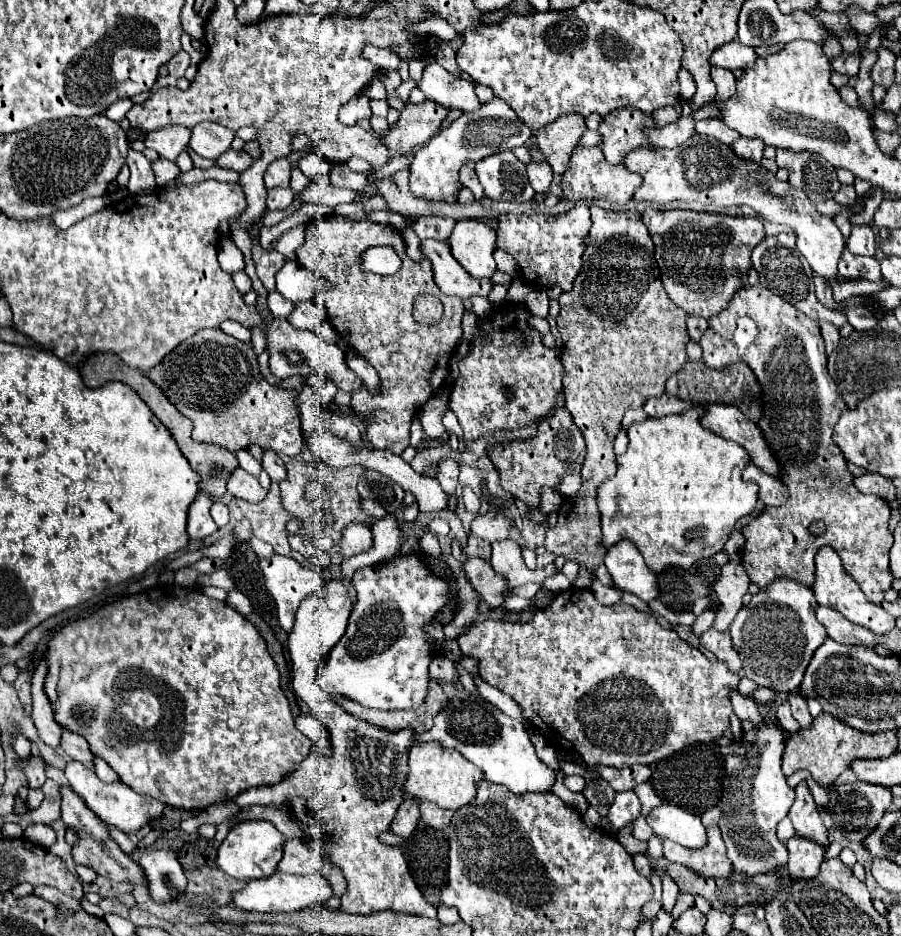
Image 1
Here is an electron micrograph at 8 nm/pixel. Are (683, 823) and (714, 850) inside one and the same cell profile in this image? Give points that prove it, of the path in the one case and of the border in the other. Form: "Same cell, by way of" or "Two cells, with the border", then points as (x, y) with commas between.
Two cells, with the border (660, 838), (670, 839), (689, 849), (700, 849), (704, 848), (708, 843), (706, 828)

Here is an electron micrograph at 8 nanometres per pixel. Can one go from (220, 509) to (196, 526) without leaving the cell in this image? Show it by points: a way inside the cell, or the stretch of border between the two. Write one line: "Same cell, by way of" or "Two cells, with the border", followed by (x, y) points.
Two cells, with the border (215, 501), (213, 503), (213, 506), (211, 507), (210, 512), (213, 516), (213, 521), (215, 521), (215, 523), (218, 525), (218, 528)

